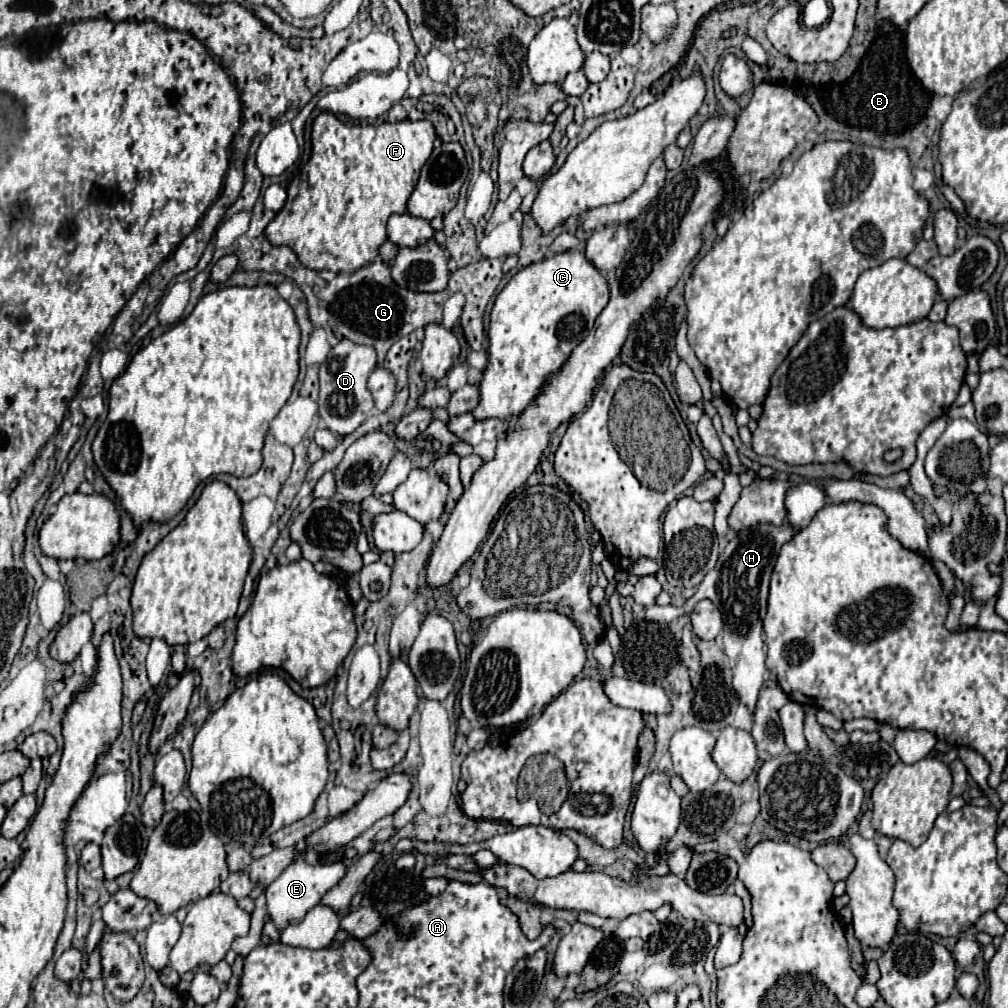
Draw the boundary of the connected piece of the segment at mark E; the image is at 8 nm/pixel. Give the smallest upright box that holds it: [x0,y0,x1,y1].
[265,859,347,929]

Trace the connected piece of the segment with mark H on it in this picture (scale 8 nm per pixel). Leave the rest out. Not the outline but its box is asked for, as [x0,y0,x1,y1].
[689,523,795,711]

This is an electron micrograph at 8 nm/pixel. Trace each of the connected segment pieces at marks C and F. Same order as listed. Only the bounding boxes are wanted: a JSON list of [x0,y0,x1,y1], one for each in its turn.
[[473,251,609,419],[265,113,435,273]]

